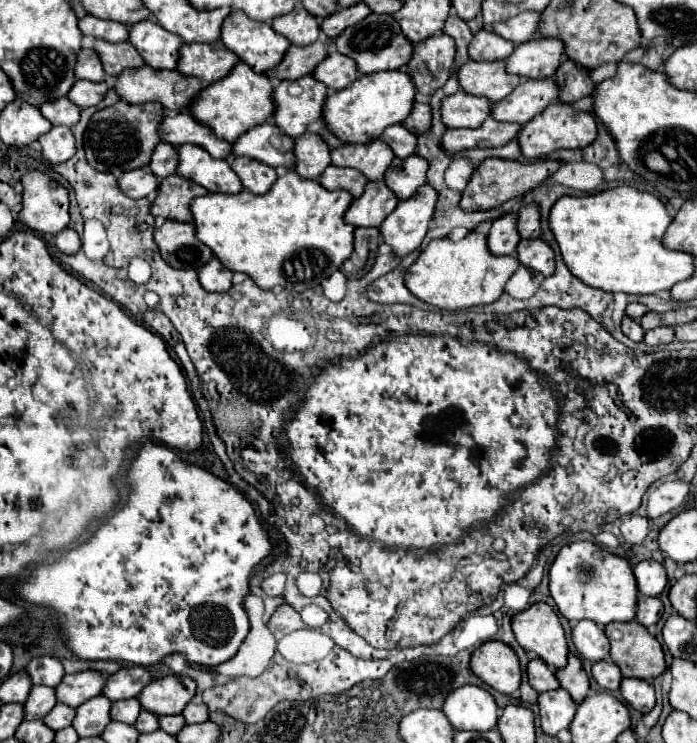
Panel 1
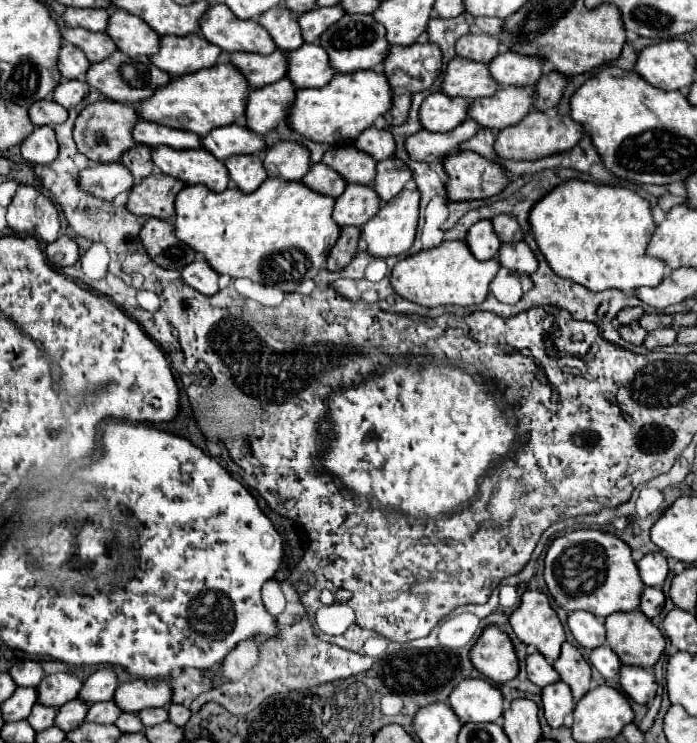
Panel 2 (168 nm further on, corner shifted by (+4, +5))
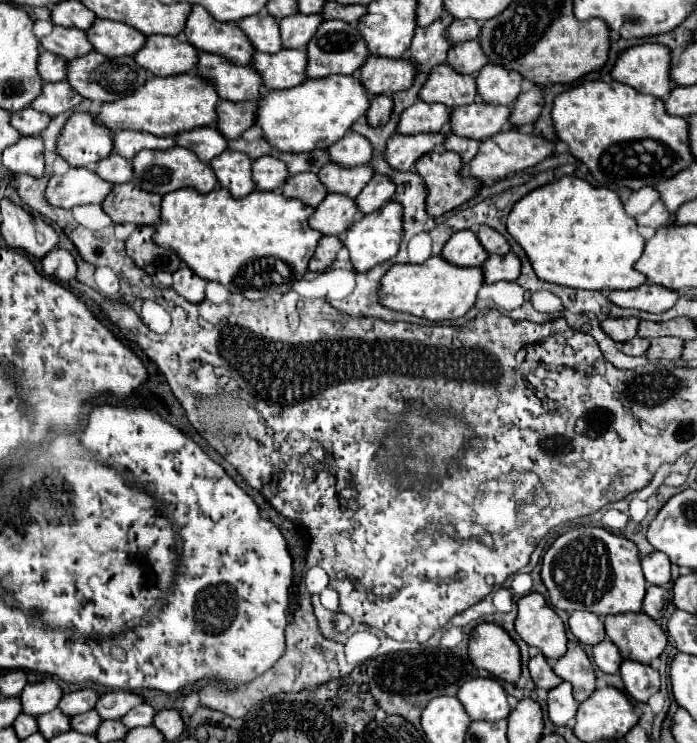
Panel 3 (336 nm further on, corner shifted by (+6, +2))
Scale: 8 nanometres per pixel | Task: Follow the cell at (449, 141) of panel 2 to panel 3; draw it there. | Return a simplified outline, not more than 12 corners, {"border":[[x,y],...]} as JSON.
{"border":[[393,134],[383,158],[409,172],[417,158],[441,146],[443,134]]}

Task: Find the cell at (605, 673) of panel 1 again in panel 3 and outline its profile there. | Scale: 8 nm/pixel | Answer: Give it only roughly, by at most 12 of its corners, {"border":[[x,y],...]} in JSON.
{"border":[[611,640],[593,646],[595,664],[617,674],[623,662]]}

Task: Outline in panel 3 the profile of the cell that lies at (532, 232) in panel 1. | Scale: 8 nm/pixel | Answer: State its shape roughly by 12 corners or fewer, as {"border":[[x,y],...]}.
{"border":[[479,226],[481,246],[489,254],[509,252],[507,240],[489,226]]}

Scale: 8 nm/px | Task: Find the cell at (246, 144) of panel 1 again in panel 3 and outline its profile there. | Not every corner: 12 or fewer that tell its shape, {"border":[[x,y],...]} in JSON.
{"border":[[201,126],[173,136],[201,162],[227,150],[217,128]]}

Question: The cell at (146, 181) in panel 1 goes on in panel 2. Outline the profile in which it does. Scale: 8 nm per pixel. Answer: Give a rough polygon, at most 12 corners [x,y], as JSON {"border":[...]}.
{"border":[[123,163],[91,165],[79,185],[95,197],[115,199],[135,185]]}

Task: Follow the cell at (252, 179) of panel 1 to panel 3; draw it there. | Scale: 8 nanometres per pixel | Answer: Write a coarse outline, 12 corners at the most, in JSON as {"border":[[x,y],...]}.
{"border":[[225,150],[213,168],[219,186],[231,196],[253,192],[247,154]]}

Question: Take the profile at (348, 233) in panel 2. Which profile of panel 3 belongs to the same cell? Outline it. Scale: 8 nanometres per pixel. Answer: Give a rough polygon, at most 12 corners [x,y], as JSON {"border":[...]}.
{"border":[[321,236],[311,272],[323,272],[343,244],[337,236]]}

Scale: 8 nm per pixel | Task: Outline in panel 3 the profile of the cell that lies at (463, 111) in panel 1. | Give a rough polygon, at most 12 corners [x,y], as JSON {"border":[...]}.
{"border":[[417,100],[397,124],[399,134],[441,132],[449,122],[443,104]]}

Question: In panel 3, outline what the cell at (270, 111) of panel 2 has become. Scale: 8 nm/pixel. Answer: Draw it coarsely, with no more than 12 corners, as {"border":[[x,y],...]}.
{"border":[[257,102],[217,104],[217,128],[227,140],[255,124]]}

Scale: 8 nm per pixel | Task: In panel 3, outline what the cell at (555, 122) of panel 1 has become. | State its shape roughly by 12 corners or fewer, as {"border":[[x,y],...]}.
{"border":[[501,130],[481,142],[461,176],[481,184],[555,152],[545,138]]}

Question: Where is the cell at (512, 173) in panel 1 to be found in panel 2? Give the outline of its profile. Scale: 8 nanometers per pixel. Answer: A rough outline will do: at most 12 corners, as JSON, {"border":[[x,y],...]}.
{"border":[[457,151],[449,201],[489,199],[511,183],[501,163]]}

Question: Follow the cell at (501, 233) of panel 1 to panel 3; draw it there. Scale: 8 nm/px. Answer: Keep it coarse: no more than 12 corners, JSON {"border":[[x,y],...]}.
{"border":[[471,230],[455,232],[441,258],[455,266],[481,266],[489,254]]}

